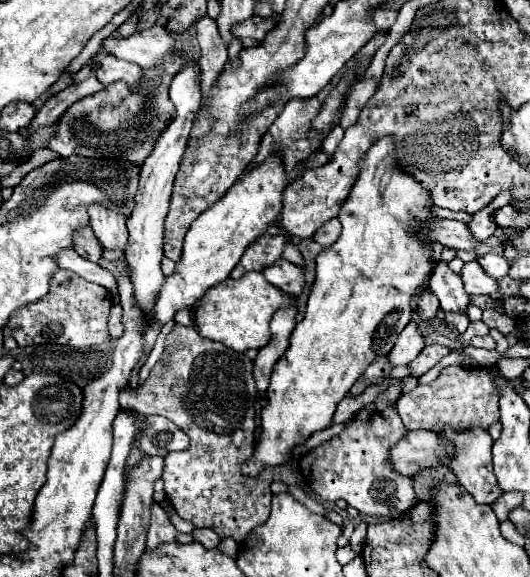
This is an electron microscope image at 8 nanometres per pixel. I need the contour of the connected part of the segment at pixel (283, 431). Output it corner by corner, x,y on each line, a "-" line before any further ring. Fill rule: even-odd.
379,139
361,159
357,183
353,185
349,199
341,205
341,237
317,255
317,275
309,293
305,319
297,323
289,337
287,351
273,367
271,383
267,389
267,405
263,409
261,435
255,441
253,457
247,459
241,469
245,477
257,477
265,467
287,463
297,443
305,443
305,439
309,439
309,435
313,435
315,431
327,429
333,423
333,413
339,401
359,381
369,363
391,351
399,333
409,323
413,303
425,289
431,269
437,261
433,259
435,253
429,241
423,241
417,233
409,235
409,231
417,227
419,219
433,217
429,207
429,191
425,191
411,175
403,173
397,167
395,139

